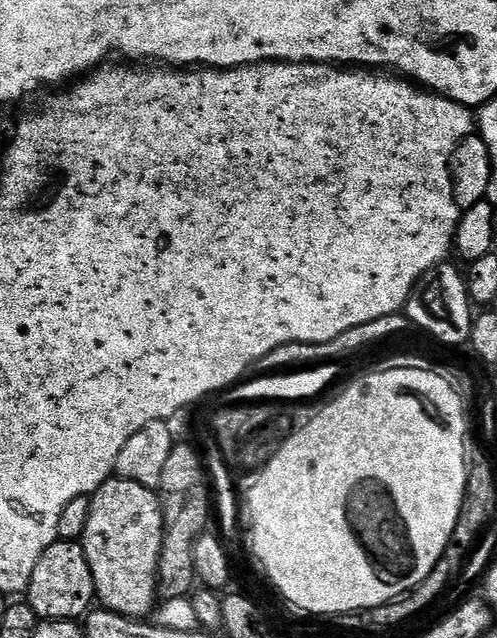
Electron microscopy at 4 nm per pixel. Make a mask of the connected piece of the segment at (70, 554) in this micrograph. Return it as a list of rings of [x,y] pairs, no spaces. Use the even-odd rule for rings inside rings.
[[[54,541],[40,555],[36,571],[32,571],[30,586],[24,594],[25,600],[36,611],[42,621],[78,621],[85,618],[95,604],[94,580],[78,541]]]

